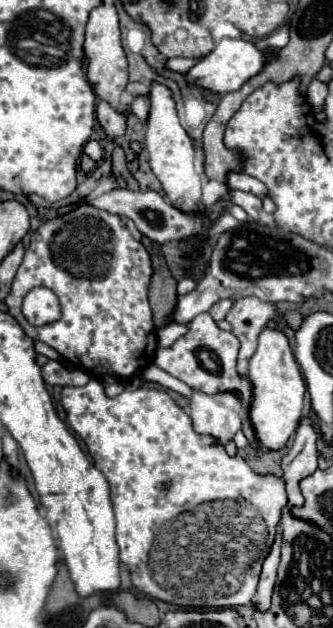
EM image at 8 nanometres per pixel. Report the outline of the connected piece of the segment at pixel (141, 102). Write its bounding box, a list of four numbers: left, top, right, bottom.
[131,95,149,123]

